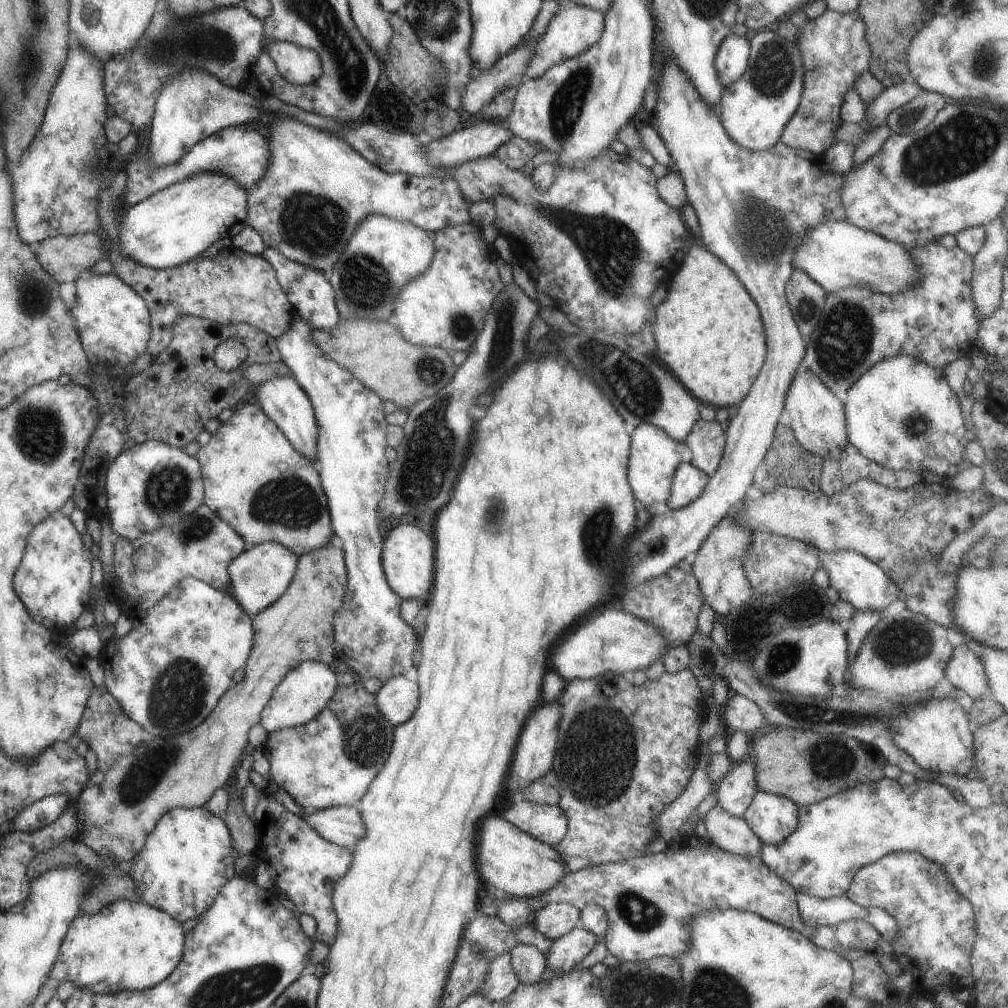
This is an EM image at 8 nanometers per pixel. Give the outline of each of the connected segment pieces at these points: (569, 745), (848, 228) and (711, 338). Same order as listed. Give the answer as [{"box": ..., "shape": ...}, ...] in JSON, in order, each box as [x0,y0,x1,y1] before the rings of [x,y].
[{"box":[551,669,708,872],"shape":[[[683,669],[677,673],[668,674],[664,672],[657,680],[646,681],[634,686],[626,682],[621,675],[606,672],[602,675],[594,676],[590,679],[573,679],[567,682],[559,696],[559,706],[561,706],[561,716],[557,722],[557,744],[555,744],[555,754],[553,755],[553,766],[551,771],[555,772],[559,787],[559,798],[557,806],[566,816],[565,836],[552,847],[559,855],[561,862],[566,868],[566,872],[576,871],[583,867],[601,863],[616,863],[627,860],[631,857],[641,856],[645,853],[645,847],[655,836],[652,820],[679,796],[685,788],[695,765],[699,759],[697,731],[708,713],[705,698],[699,691],[695,675],[688,669]]]},{"box":[791,220,918,295],"shape":[[[826,220],[811,227],[795,247],[791,264],[793,269],[803,271],[826,293],[842,288],[865,287],[874,293],[892,295],[904,291],[918,280],[918,272],[908,250],[845,220]]]},{"box":[652,244,764,409],"shape":[[[686,244],[684,257],[679,264],[679,270],[675,272],[671,282],[669,282],[669,290],[665,298],[656,306],[656,314],[653,319],[653,336],[654,348],[652,350],[652,357],[659,362],[670,374],[673,374],[677,381],[681,383],[684,388],[693,395],[703,405],[711,405],[714,409],[735,407],[736,404],[749,392],[756,374],[761,368],[764,359],[764,328],[758,313],[757,305],[753,299],[747,294],[743,285],[737,280],[737,277],[716,257],[702,246],[692,246]]]}]

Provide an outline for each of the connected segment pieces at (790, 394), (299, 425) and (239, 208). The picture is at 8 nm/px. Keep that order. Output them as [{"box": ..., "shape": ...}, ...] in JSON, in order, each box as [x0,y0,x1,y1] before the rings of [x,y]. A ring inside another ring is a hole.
[{"box":[785,364,849,459],"shape":[[[801,364],[796,368],[794,377],[785,393],[785,412],[789,415],[789,428],[793,438],[804,451],[812,455],[835,459],[842,448],[849,444],[847,440],[844,412],[840,396],[833,394],[821,381],[805,370]]]},{"box":[254,376,317,462],"shape":[[[291,376],[275,377],[254,386],[261,410],[265,416],[283,433],[289,444],[306,459],[314,462],[316,457],[317,425],[309,399]]]},{"box":[116,171,246,270],"shape":[[[219,171],[200,172],[197,175],[188,176],[120,210],[116,249],[120,255],[133,259],[134,263],[156,270],[182,265],[199,257],[216,240],[223,237],[233,238],[245,228],[246,196],[246,190],[242,186]]]}]

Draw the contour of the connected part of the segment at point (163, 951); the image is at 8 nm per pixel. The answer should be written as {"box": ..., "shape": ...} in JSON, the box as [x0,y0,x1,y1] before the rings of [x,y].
{"box":[47,899,184,993],"shape":[[[119,899],[92,915],[77,915],[61,941],[47,981],[70,980],[92,993],[143,990],[163,980],[181,960],[184,934],[180,922],[152,906]]]}

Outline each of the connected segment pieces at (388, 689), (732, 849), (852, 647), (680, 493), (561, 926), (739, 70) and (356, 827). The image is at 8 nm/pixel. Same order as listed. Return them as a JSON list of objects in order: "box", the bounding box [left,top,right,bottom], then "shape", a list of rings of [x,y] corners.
[{"box":[374,675,417,728],"shape":[[[403,675],[386,680],[374,694],[374,705],[393,728],[405,722],[417,706],[417,683]]]},{"box":[700,805,762,858],"shape":[[[715,805],[700,821],[708,840],[721,850],[741,858],[759,857],[762,844],[742,817],[728,815],[720,806]]]},{"box":[839,611,880,664],"shape":[[[853,611],[849,620],[839,623],[844,631],[846,640],[846,655],[848,664],[857,654],[859,645],[862,643],[864,636],[874,627],[874,624],[880,619],[879,611]]]},{"box":[665,463,708,510],"shape":[[[679,463],[670,482],[670,493],[665,504],[675,510],[695,500],[708,481],[708,476],[691,463]]]},{"box":[530,903,579,940],"shape":[[[547,903],[531,914],[530,923],[545,938],[555,940],[576,926],[579,913],[571,904]]]},{"box":[713,35,749,84],"shape":[[[727,35],[718,44],[713,57],[713,68],[719,84],[731,84],[743,74],[747,66],[749,45],[745,36]]]},{"box":[296,805,364,849],"shape":[[[339,805],[321,810],[307,810],[296,814],[323,840],[337,846],[353,849],[364,835],[364,824],[355,807]]]}]

